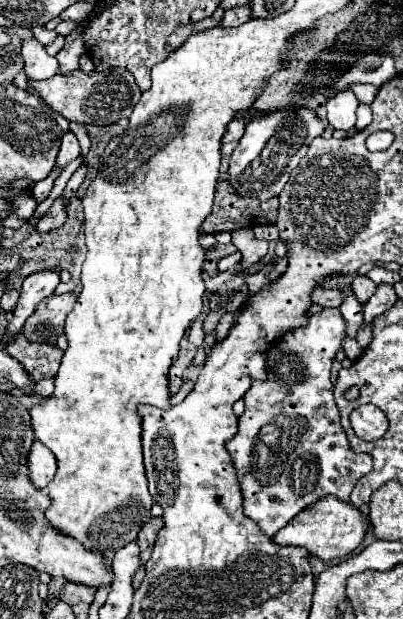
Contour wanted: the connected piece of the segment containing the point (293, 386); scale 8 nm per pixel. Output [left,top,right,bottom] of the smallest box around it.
[226,309,372,537]

